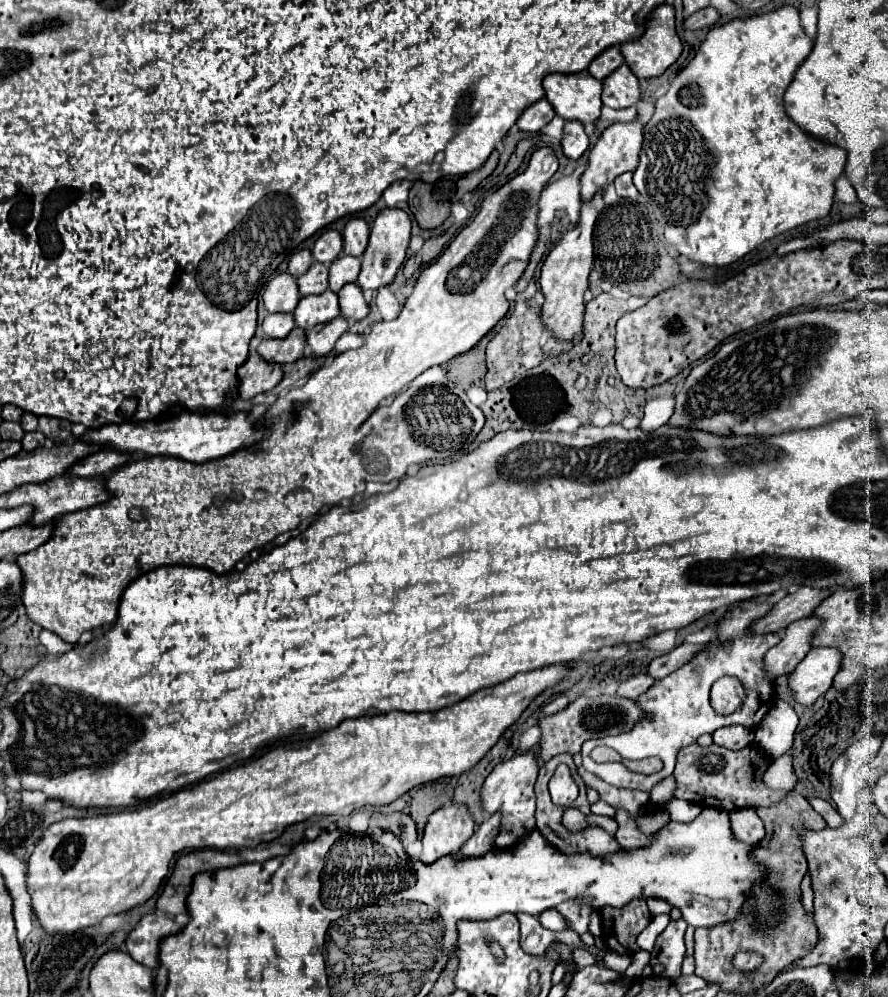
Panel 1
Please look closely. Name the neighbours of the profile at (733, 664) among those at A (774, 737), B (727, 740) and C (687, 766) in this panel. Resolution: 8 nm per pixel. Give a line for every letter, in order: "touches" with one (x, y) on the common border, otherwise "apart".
A: touches (766, 713)
B: touches (734, 724)
C: touches (678, 753)

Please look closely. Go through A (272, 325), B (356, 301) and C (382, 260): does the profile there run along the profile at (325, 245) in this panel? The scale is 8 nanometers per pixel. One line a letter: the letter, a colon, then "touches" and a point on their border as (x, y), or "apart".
A: apart
B: apart
C: apart

